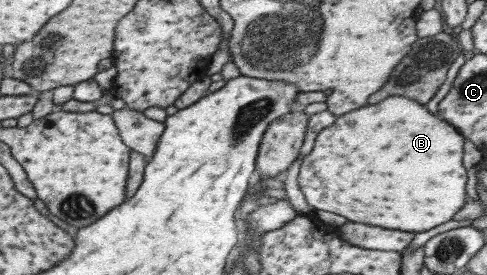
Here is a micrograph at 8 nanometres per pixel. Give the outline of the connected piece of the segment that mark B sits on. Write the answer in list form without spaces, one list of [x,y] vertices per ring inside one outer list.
[[[389,96],[379,104],[337,116],[329,128],[317,134],[314,142],[313,150],[302,158],[297,172],[297,186],[311,211],[327,210],[349,222],[379,224],[381,228],[415,234],[451,220],[467,200],[467,172],[461,164],[464,138],[453,126],[409,98]]]

